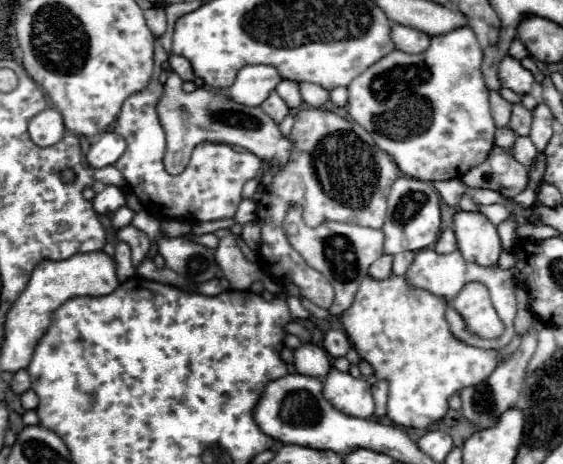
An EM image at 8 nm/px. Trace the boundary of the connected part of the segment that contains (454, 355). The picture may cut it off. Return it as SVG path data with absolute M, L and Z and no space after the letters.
M391 275L385 281L365 277L353 305L341 315L341 319L359 357L373 365L375 375L379 379L389 381L387 415L399 427L427 429L427 425L443 419L445 413L449 411L447 399L453 393L469 385L479 385L501 363L497 351L485 351L485 349L473 349L469 345L461 345L461 341L457 341L449 333L449 327L445 325L445 301L441 301L441 297L437 295L413 289L405 281L405 277Z

